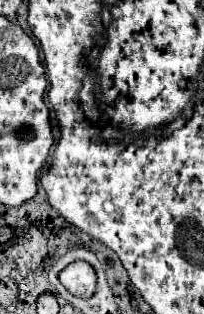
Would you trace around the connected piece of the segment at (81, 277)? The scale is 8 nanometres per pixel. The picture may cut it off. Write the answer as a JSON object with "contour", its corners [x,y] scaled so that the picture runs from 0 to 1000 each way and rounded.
{"contour":[[[368,828],[299,866],[299,904],[387,949],[446,949],[475,917],[475,866],[417,828]]]}

